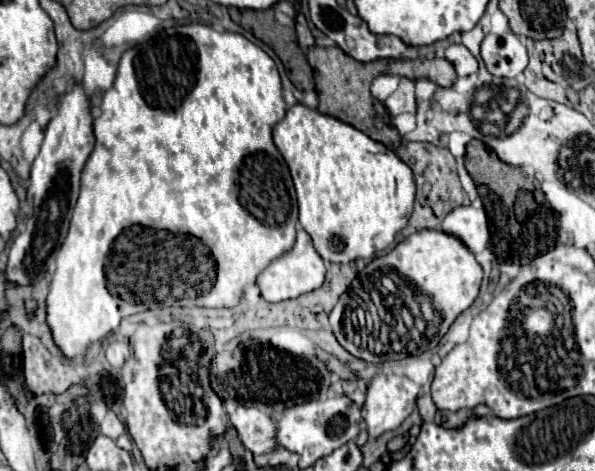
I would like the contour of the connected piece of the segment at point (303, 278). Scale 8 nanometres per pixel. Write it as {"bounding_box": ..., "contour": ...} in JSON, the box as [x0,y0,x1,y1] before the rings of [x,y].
{"bounding_box":[258,224,324,302],"contour":[[[298,224],[298,238],[296,244],[290,252],[286,252],[282,258],[274,260],[260,276],[258,276],[258,286],[262,290],[262,298],[268,302],[280,302],[280,300],[290,300],[290,298],[298,298],[300,294],[312,292],[316,288],[320,288],[324,284],[324,262],[320,258],[320,254],[314,250],[312,246],[312,238],[308,236],[308,232],[304,232],[304,228]]]}

